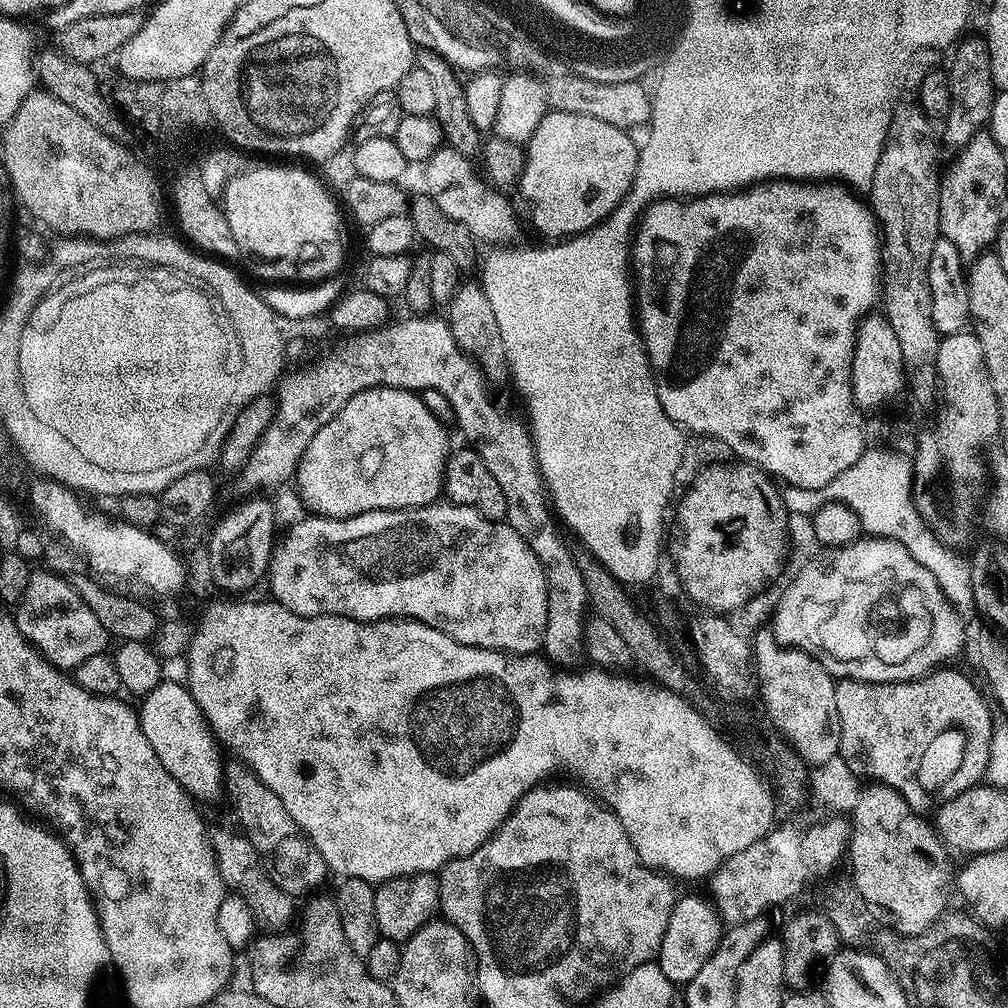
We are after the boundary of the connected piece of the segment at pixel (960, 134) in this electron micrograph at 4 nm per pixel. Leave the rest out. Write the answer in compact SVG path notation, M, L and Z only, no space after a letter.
M976 36L961 39L958 47L955 49L957 64L947 65L948 85L950 86L950 110L948 115L942 121L944 127L944 136L942 132L942 140L948 144L956 144L962 146L970 137L981 131L992 119L992 103L996 101L997 93L994 91L992 82L992 71L990 70L990 62L988 61L988 49Z

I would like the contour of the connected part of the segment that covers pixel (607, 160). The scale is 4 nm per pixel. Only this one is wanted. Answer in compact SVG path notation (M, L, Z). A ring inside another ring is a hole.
M549 110L542 118L542 122L538 122L538 130L534 130L534 134L528 139L526 145L524 173L520 176L518 192L521 192L532 203L532 212L536 218L536 226L544 235L548 236L546 238L571 238L577 236L578 233L603 222L620 205L624 195L632 189L636 163L640 157L637 141L632 141L628 136L631 135L625 129L618 126L610 126L610 122L602 122L602 118L590 118L586 114L570 114L569 112Z

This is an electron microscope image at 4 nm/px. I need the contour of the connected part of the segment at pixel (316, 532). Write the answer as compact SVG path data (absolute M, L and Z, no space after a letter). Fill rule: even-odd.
M437 502L421 508L395 508L393 512L363 512L352 516L349 520L329 520L326 516L315 514L300 520L284 537L275 541L272 557L268 563L266 584L272 587L271 599L286 606L299 616L348 616L352 620L387 620L389 618L407 618L418 620L430 626L460 644L475 648L495 648L501 652L532 654L544 643L546 630L546 578L538 558L534 558L534 550L522 542L520 535L506 522L487 520L480 512L461 504Z

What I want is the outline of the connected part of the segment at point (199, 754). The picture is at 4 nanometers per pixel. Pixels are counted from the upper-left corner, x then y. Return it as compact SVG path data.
M171 678L161 680L150 694L139 701L138 711L142 734L146 734L158 762L166 766L184 791L197 802L216 800L226 792L226 764L220 761L221 745L212 732L208 719L202 714L198 702L183 683L175 684Z

